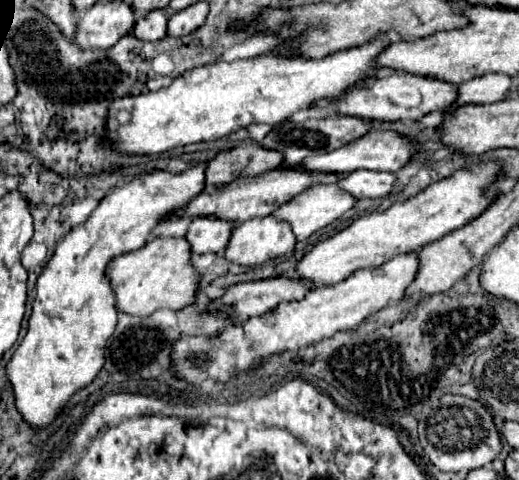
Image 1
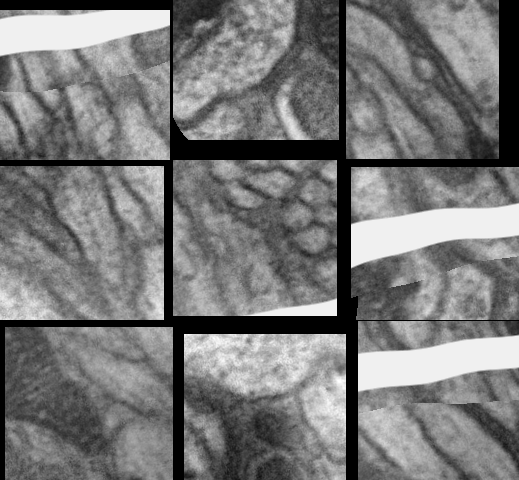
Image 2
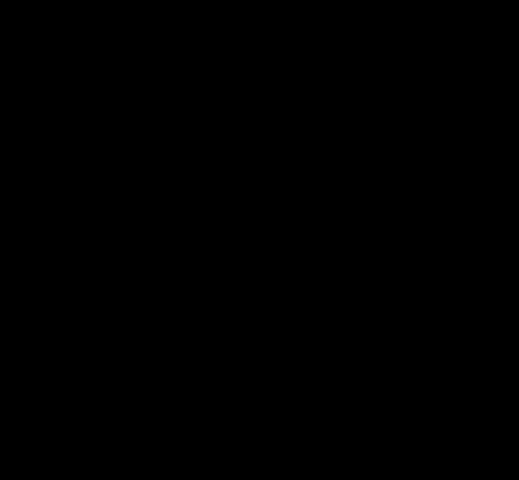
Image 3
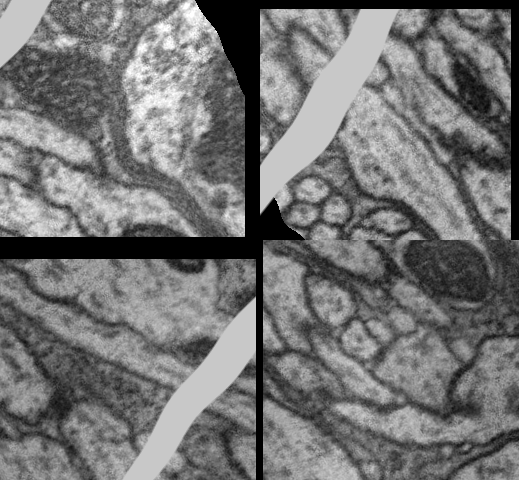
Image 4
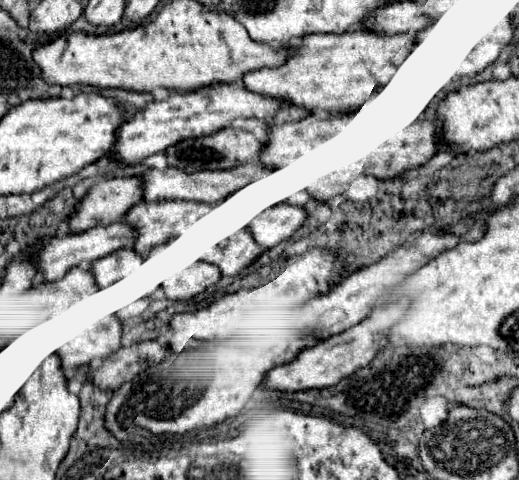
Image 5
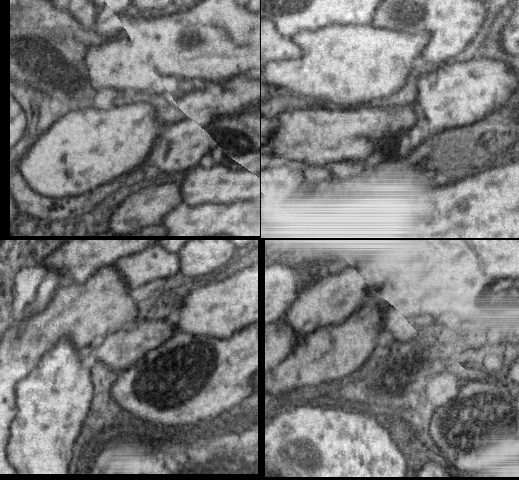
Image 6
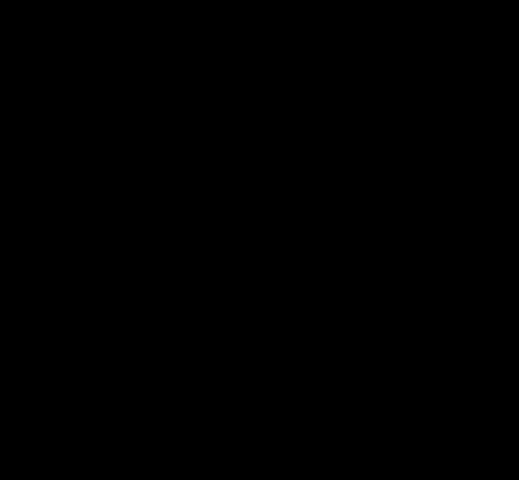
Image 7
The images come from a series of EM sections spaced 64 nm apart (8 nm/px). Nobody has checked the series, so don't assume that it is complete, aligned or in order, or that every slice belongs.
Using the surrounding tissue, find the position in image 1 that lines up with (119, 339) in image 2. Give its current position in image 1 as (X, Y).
(397, 265)

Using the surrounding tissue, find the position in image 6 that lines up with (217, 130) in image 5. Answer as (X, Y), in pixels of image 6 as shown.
(254, 115)

